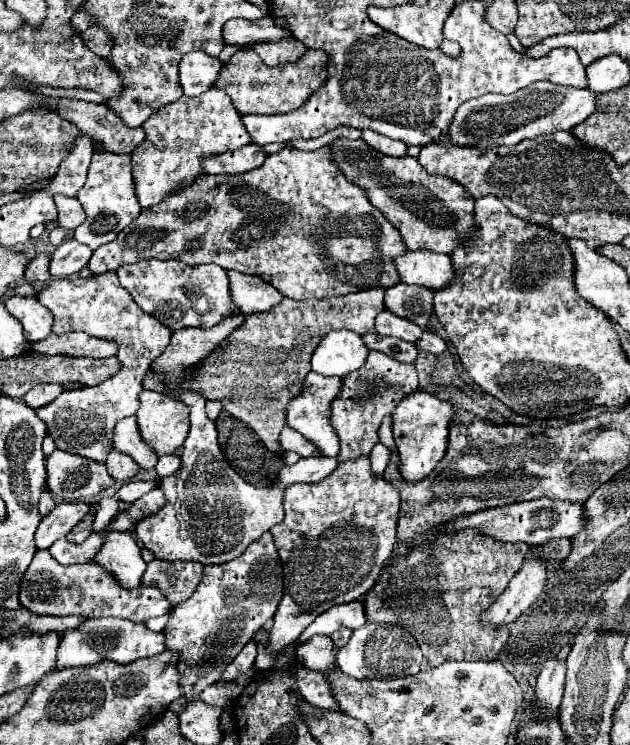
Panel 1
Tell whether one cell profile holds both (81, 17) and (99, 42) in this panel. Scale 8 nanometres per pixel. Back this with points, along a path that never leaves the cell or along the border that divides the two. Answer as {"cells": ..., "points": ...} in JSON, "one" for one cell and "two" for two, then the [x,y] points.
{"cells":"two","points":[[81,35],[82,33],[84,33],[84,31],[86,31],[86,29],[88,29],[88,27],[91,27],[95,24]]}

